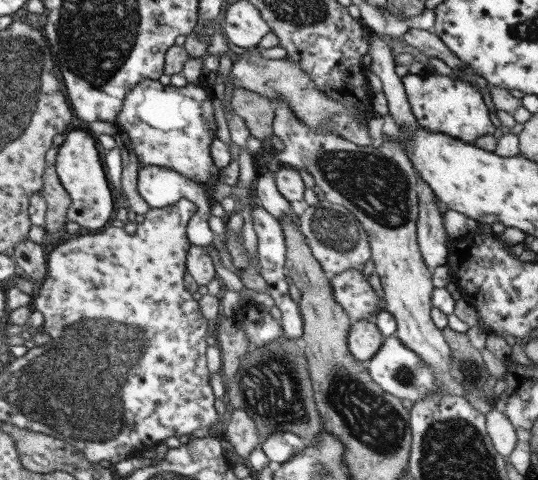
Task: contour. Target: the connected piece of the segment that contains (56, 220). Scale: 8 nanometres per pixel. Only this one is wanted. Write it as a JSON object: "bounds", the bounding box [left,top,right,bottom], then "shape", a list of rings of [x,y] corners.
{"bounds":[39,166,70,234],"shape":[[[53,166],[44,169],[39,195],[45,198],[47,204],[43,225],[45,232],[51,234],[60,231],[63,223],[67,223],[66,212],[70,199],[61,187]]]}

